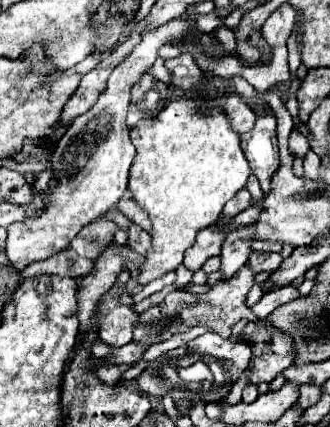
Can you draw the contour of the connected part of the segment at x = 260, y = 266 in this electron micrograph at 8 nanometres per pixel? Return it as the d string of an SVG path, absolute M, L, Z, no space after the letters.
M249 253L249 261L245 265L249 265L249 269L253 269L253 273L261 273L261 271L267 271L267 273L273 273L279 263L283 261L283 257L279 253Z

